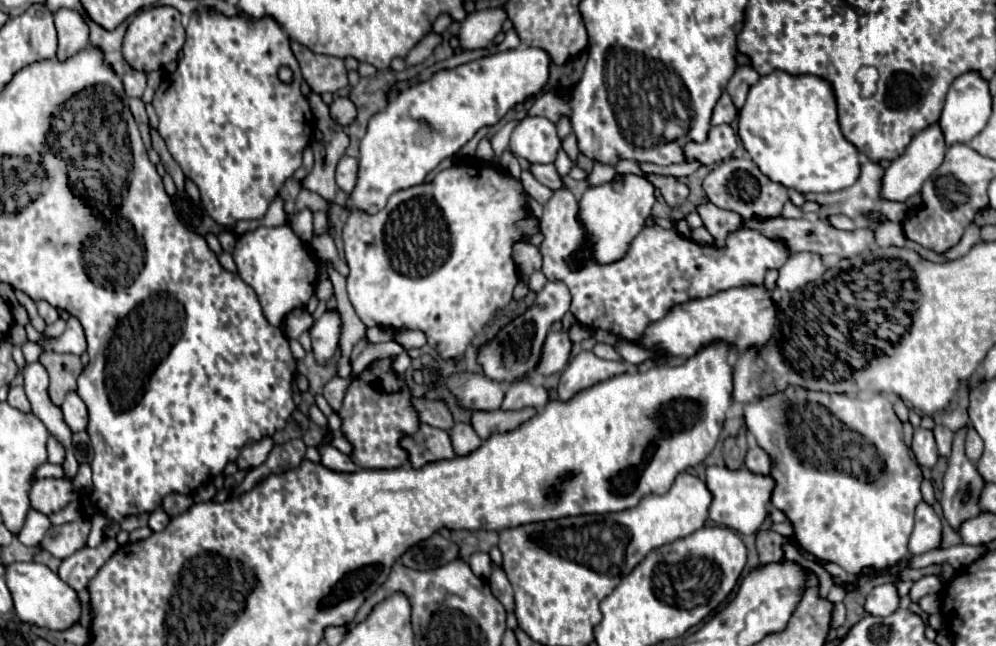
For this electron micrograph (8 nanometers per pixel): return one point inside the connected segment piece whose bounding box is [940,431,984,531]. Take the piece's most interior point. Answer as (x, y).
(960, 500)

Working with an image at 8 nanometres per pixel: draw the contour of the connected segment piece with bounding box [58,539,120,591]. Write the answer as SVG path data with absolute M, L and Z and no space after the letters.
M104 539L96 549L82 547L80 551L76 551L74 555L70 555L62 561L62 565L58 569L60 579L66 581L76 591L84 589L88 585L88 581L100 571L104 561L108 561L108 557L112 557L112 553L116 553L118 547L120 547L120 543L116 539Z

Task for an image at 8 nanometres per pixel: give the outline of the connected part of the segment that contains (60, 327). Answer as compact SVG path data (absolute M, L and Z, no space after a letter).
M58 319L56 323L52 323L52 325L48 325L46 329L44 329L44 333L42 333L42 339L56 339L56 337L60 337L62 335L62 331L64 331L64 321L62 319Z

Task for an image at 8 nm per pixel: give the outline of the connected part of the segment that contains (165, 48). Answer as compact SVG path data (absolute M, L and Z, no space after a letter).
M160 5L160 7L142 9L140 13L136 13L134 21L126 31L122 53L124 53L124 59L132 65L132 69L150 73L154 69L162 69L164 65L176 61L184 41L186 41L186 29L182 25L180 11L168 5Z

